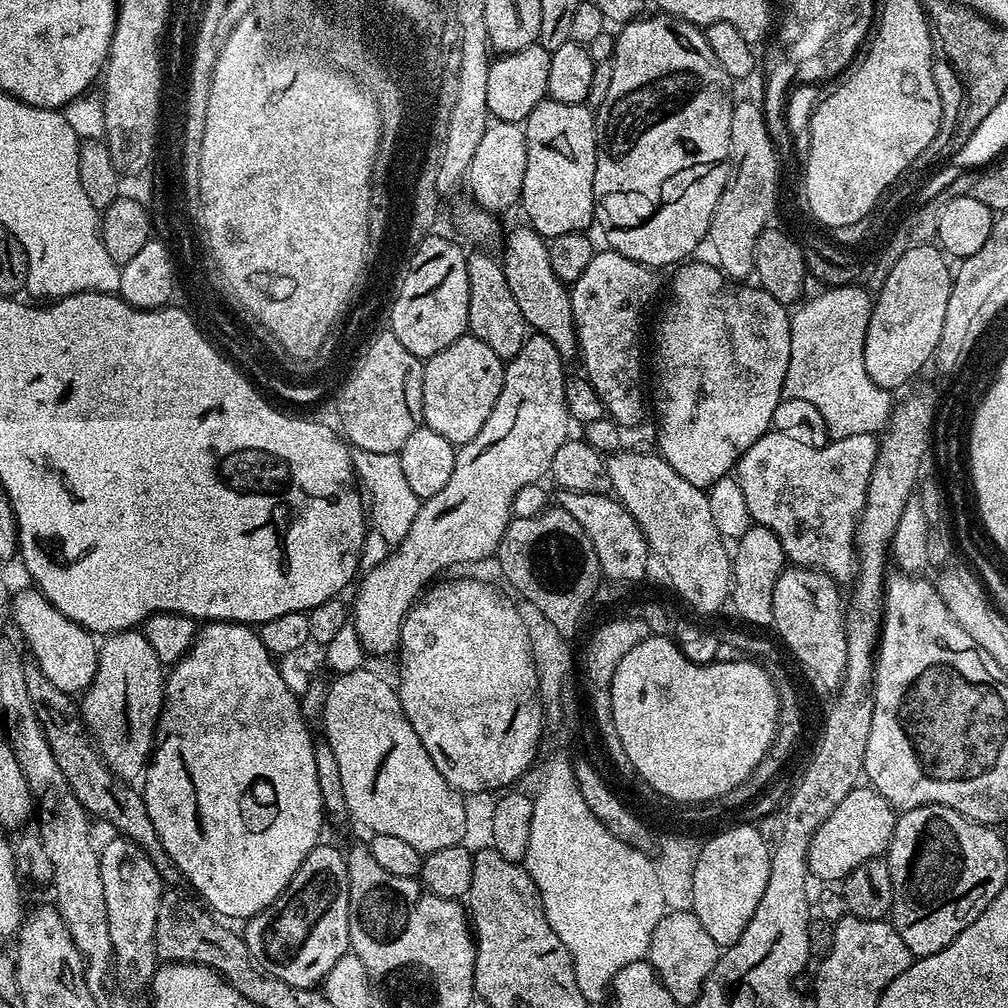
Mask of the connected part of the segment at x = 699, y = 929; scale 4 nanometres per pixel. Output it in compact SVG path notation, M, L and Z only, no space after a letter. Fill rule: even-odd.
M669 911L658 922L654 934L650 938L647 961L658 974L658 978L670 990L677 1005L690 1006L700 996L706 978L714 970L716 959L720 957L721 949L706 934L702 922L692 911Z

